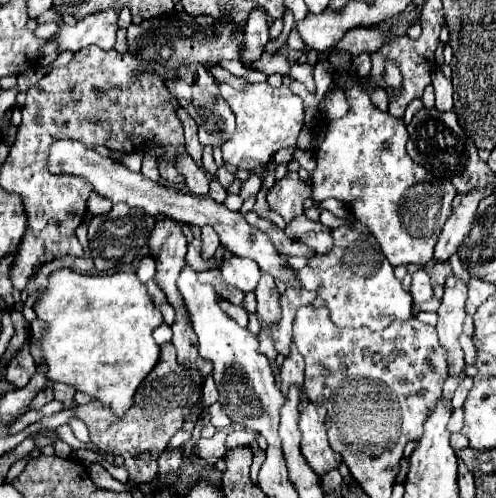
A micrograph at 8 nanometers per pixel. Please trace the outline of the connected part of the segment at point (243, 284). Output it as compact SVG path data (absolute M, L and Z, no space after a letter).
M233 256L231 260L225 260L225 264L221 266L221 274L227 284L231 284L247 294L249 290L255 288L257 280L259 280L259 266L249 258Z

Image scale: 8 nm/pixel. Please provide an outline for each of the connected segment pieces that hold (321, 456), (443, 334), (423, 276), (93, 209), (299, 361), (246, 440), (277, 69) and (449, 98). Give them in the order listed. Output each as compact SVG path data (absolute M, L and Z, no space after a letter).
M309 402L305 408L301 408L299 430L303 434L301 452L307 460L307 464L317 474L325 474L341 464L341 456L335 454L327 442L325 408L323 406Z
M449 276L443 288L445 288L445 296L437 310L437 316L439 316L437 332L439 332L441 346L447 348L449 374L459 374L465 368L463 350L459 346L459 336L463 332L463 320L465 320L467 286L461 278Z
M419 270L419 272L413 274L411 296L413 296L413 302L417 302L417 304L427 302L427 300L433 298L433 286L431 286L431 280L429 280L425 270Z
M91 194L89 202L87 202L87 210L91 214L107 214L111 210L111 200L103 200L99 194Z
M295 344L291 346L289 358L285 358L281 366L281 390L285 390L289 384L303 386L303 358L301 352L295 350Z
M233 430L233 432L229 432L229 436L226 438L227 450L233 450L235 446L239 446L239 444L245 444L245 446L249 446L251 442L255 442L257 440L257 432L253 432L253 430Z
M263 52L263 56L259 60L255 60L255 62L251 62L249 66L253 70L259 70L259 72L267 74L267 76L271 76L271 74L287 76L289 74L289 62L281 54L267 54L267 52Z
M435 66L433 74L431 74L431 84L435 88L435 108L437 110L451 110L453 108L453 86L451 80L443 76L441 68Z

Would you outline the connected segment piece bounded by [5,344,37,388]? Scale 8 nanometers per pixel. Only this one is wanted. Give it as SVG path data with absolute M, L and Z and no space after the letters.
M25 344L23 350L9 362L5 378L13 382L17 388L23 388L29 382L29 378L35 374L35 370L37 370L37 364L33 362L33 356L29 354L29 344Z

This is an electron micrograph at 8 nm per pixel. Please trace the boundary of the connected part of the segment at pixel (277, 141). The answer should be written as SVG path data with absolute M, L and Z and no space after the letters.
M219 82L221 96L231 106L237 116L235 136L225 142L223 160L233 164L239 170L255 170L257 166L267 166L271 156L279 148L291 148L297 140L303 126L303 100L293 94L285 84L279 88L271 88L267 82L263 84L247 84L243 90L235 90L225 82Z

